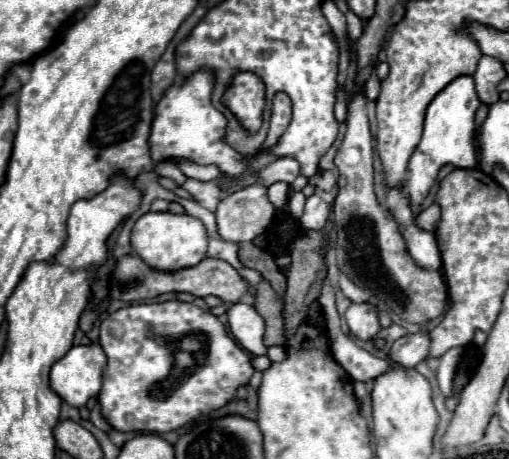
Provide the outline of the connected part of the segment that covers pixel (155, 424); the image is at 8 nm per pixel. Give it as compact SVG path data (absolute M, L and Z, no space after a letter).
M189 302L131 304L109 314L99 330L99 342L109 358L103 388L99 392L101 416L119 432L177 430L195 418L225 406L235 396L237 388L247 384L253 374L249 354L229 338L219 318Z

